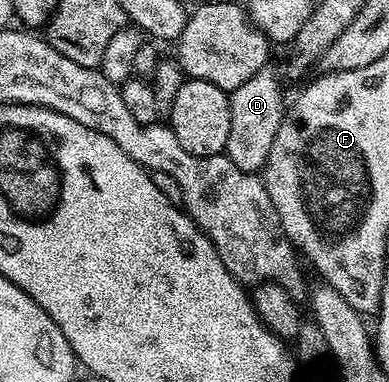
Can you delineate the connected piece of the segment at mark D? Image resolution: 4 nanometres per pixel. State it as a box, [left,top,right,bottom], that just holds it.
[224,68,285,174]

